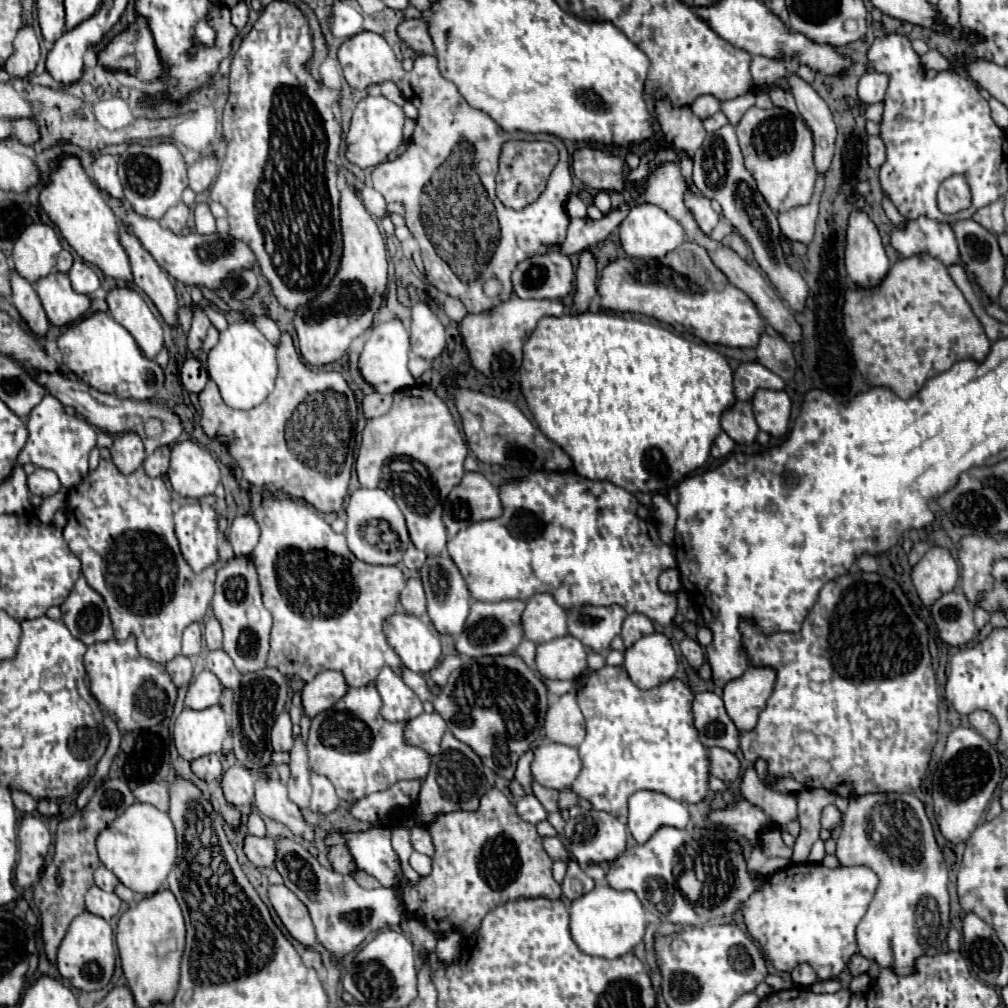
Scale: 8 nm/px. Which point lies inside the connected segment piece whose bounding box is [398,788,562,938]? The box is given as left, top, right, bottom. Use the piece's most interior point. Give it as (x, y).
(482, 859)

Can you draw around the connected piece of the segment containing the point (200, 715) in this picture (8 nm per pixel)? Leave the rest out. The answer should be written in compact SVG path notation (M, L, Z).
M218 704L204 710L184 708L176 718L172 732L178 754L190 762L198 756L220 752L226 734L226 714Z

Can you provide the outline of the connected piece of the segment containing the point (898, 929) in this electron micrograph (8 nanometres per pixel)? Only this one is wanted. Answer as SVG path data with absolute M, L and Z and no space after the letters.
M866 794L850 798L844 814L842 832L836 840L836 858L842 866L868 866L880 878L874 900L856 928L858 952L874 960L880 968L890 968L894 974L906 976L914 972L920 956L934 956L942 950L950 928L950 898L948 898L948 866L936 844L932 824L916 794Z

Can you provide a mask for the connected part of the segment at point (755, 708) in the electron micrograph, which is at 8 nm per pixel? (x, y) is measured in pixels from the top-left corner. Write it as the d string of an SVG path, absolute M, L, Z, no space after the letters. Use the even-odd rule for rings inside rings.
M750 666L740 678L724 686L724 704L738 730L750 730L774 690L776 670L770 666Z

